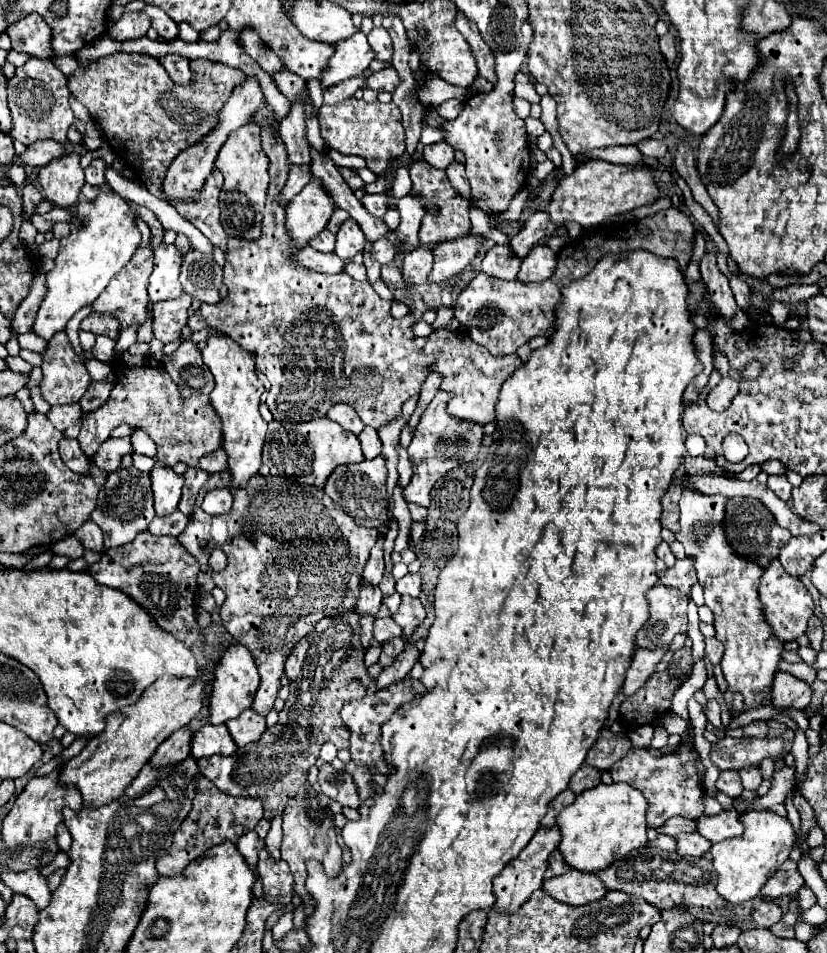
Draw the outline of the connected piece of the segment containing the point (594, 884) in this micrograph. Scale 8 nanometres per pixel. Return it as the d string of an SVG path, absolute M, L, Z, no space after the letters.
M571 869L565 875L545 881L543 891L561 903L579 907L579 905L587 905L591 901L601 899L607 893L607 887L601 885L601 879L597 875Z

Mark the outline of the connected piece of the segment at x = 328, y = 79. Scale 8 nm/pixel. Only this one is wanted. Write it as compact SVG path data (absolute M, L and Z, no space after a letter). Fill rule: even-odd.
M359 31L357 35L353 35L347 41L337 43L335 53L329 61L329 67L321 79L323 89L327 89L339 81L345 81L349 77L361 75L373 59L375 59L375 51L371 51L363 31Z

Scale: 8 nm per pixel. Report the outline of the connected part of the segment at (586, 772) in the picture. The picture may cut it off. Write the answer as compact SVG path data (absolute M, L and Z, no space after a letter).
M583 765L583 767L573 775L573 779L571 779L571 783L569 783L569 789L579 795L581 791L585 791L585 789L589 789L589 787L597 787L599 783L601 783L601 771Z

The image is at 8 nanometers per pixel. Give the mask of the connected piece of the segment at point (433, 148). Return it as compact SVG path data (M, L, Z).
M439 141L439 143L427 145L425 151L423 151L423 157L431 167L447 169L449 163L455 161L455 151L453 151L453 147L445 147L445 143Z

